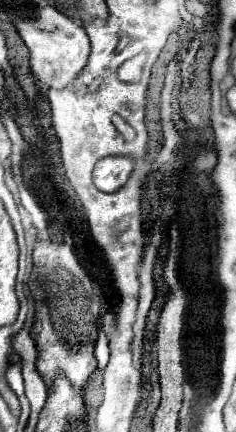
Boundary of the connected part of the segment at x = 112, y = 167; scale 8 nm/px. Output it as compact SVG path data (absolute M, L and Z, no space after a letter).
M105 157L93 169L93 183L99 191L113 193L125 185L131 169L133 161L129 157Z

